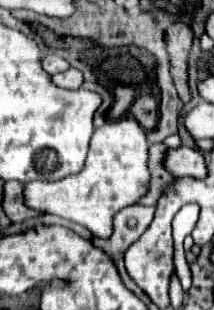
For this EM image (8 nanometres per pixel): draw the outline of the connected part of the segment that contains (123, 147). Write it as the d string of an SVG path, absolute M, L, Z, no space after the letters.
M126 117L116 123L106 123L98 127L90 139L90 151L86 165L78 175L66 177L62 181L30 181L24 183L26 205L34 211L52 213L88 227L96 237L108 239L112 235L112 215L122 207L132 205L144 195L148 187L148 143L146 131L136 119Z

